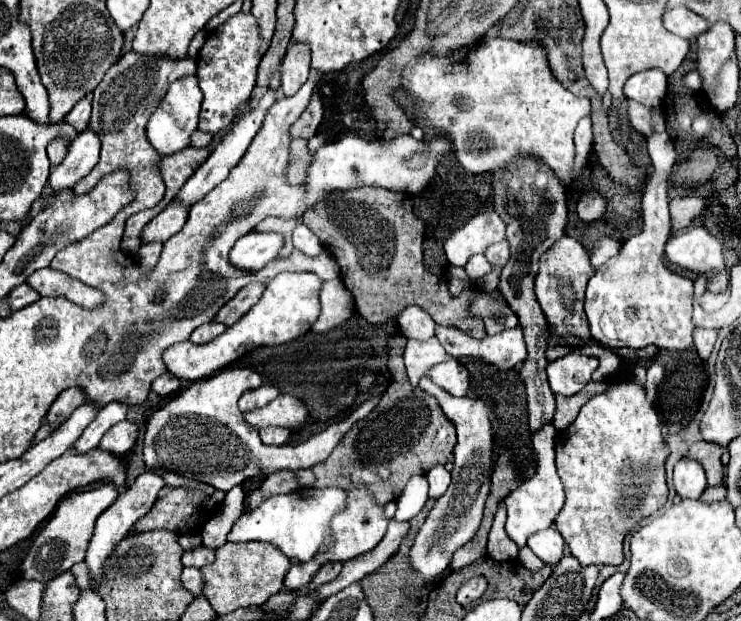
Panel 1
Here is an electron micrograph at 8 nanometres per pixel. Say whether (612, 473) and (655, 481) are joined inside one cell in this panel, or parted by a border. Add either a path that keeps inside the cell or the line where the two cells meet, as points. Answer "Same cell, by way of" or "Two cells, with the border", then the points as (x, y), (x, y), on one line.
Same cell, by way of (633, 478)

